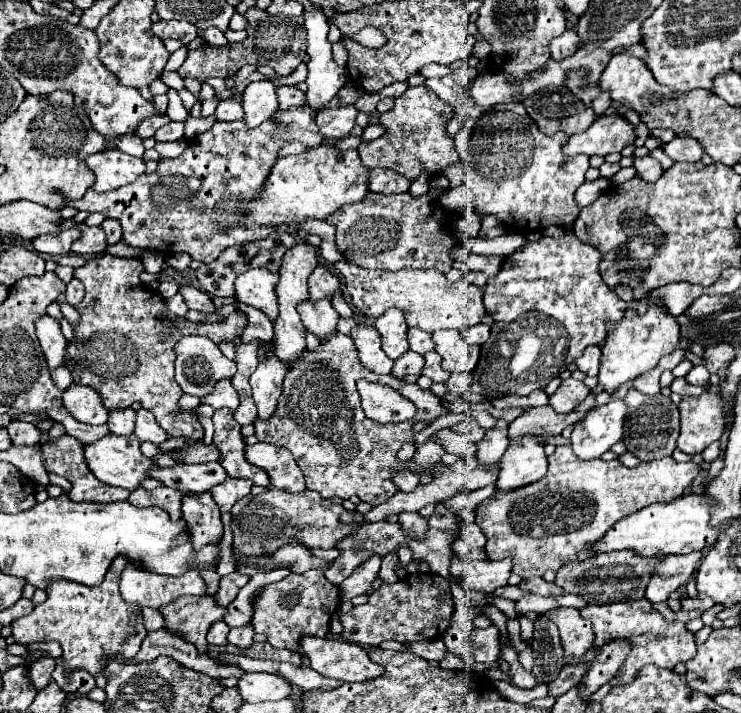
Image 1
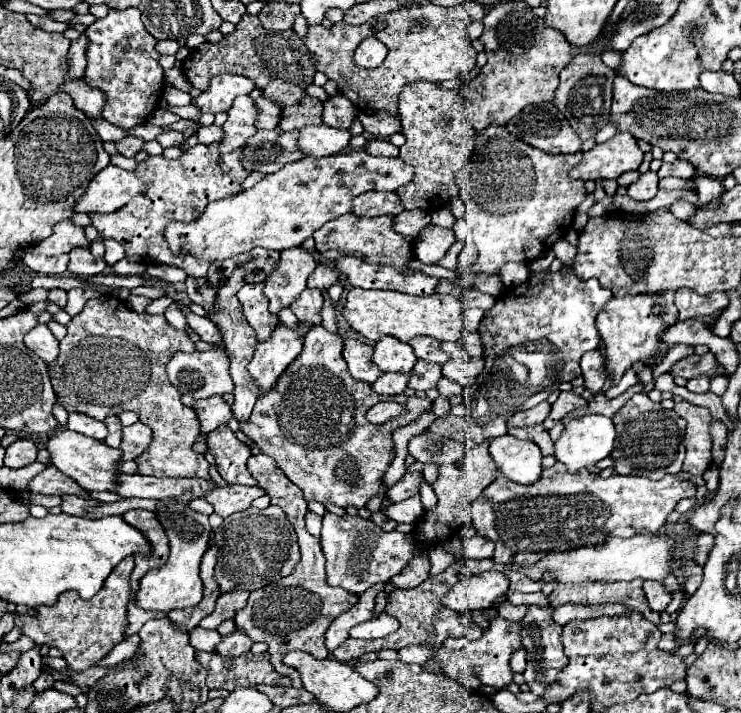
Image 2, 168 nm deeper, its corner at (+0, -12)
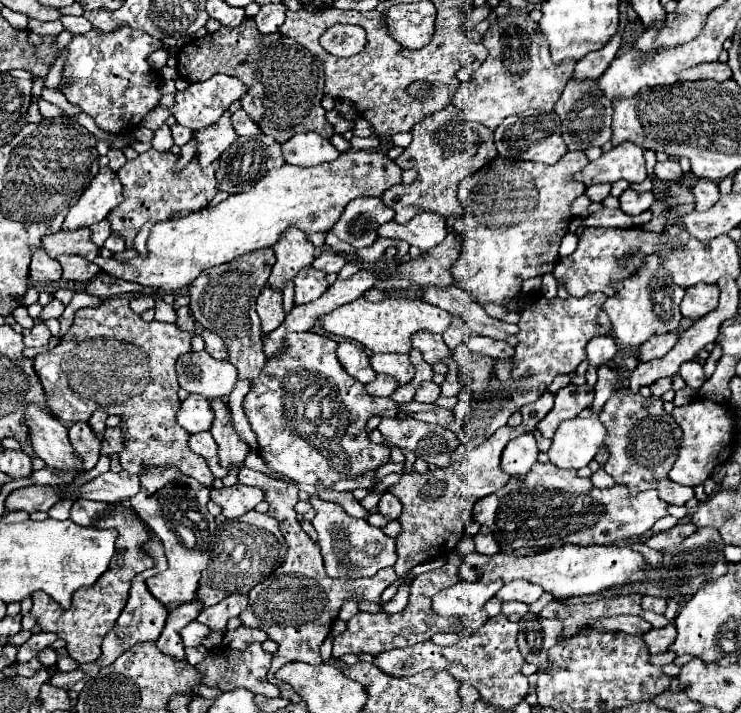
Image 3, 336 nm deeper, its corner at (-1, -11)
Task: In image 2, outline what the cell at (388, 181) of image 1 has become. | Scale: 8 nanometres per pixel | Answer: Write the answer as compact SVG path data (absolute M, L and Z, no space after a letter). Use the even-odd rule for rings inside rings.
M371 190L353 200L353 214L357 216L381 216L381 214L397 216L401 210L403 210L403 204L397 192Z

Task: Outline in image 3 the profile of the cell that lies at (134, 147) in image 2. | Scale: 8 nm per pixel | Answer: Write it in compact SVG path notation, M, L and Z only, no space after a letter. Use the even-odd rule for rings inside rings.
M110 149L106 157L110 159L108 167L110 167L112 171L118 171L118 169L120 169L120 167L122 167L122 165L126 163L126 157L124 157L124 151L118 151L118 149Z

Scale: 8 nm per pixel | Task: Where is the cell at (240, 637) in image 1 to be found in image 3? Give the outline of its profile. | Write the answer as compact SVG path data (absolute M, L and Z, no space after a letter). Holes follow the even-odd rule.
M240 625L238 629L234 629L234 631L228 631L226 635L224 635L224 645L226 647L232 647L232 649L244 649L244 647L248 647L250 643L254 643L254 641L258 641L258 643L262 643L262 641L266 641L268 639L268 635L262 631L262 629L250 629L250 627L244 627L244 625Z

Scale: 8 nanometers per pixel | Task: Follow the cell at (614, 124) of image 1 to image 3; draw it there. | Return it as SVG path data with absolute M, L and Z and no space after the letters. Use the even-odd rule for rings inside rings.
M622 143L608 153L602 153L600 159L590 161L576 179L586 187L596 183L614 183L620 179L628 183L642 183L648 177L642 153L644 151L634 143Z

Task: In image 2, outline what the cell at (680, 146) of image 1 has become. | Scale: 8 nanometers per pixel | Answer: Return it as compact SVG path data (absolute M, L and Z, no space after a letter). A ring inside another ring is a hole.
M675 160L671 164L663 162L663 166L659 168L659 178L665 178L665 176L679 176L689 180L695 176L695 168L691 162L685 162L685 160Z

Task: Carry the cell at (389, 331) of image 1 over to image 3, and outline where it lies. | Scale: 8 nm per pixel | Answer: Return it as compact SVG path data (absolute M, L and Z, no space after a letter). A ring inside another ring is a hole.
M376 353L370 357L372 369L376 373L390 375L398 381L398 385L408 385L414 379L414 367L408 355L394 355L394 353Z

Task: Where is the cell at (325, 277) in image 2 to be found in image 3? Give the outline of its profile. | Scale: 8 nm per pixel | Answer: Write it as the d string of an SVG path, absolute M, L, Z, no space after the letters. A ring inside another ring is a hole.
M322 251L322 253L314 259L312 267L314 267L314 269L322 269L322 271L326 271L326 273L338 273L338 271L346 265L346 261L348 261L348 255L344 255L344 253Z

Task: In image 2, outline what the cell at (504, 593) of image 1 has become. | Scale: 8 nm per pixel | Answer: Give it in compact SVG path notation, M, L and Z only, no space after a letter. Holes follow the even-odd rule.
M505 600L505 602L497 608L497 612L499 612L499 616L503 616L505 620L521 622L523 616L525 616L525 612L527 612L527 606L513 606L513 604L509 604L509 602Z

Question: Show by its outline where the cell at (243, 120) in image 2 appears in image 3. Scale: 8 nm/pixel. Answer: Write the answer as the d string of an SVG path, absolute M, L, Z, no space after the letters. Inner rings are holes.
M226 111L216 123L196 131L196 157L202 167L216 161L236 139L234 127L230 127L230 113Z

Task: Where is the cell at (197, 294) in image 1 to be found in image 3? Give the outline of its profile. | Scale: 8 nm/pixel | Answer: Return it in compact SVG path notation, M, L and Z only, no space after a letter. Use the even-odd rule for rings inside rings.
M202 331L202 339L206 343L206 351L220 361L228 361L228 349L224 345L222 339L218 339L218 335L214 335L212 331Z

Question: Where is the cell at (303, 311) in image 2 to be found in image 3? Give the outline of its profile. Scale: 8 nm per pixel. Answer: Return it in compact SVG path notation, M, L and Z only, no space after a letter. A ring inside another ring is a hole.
M304 267L294 277L294 285L296 285L296 295L294 295L296 305L304 305L304 303L314 301L330 287L326 281L326 273L318 271L314 267Z

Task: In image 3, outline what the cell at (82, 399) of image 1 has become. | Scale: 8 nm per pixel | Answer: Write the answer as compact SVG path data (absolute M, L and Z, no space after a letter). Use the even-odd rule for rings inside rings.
M74 423L68 429L68 437L74 453L82 459L82 469L90 471L100 457L100 439L90 431L86 423Z

